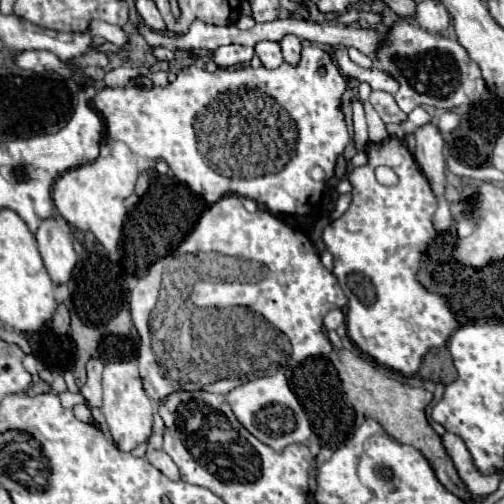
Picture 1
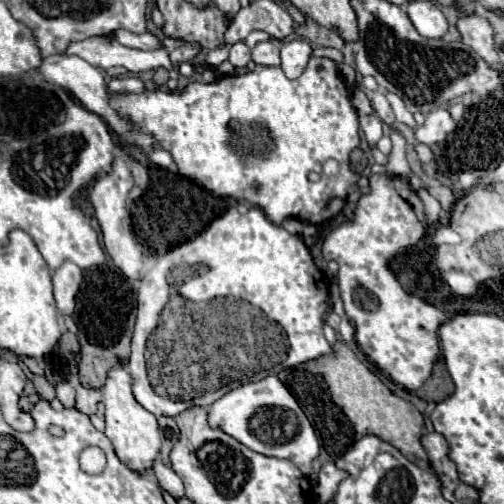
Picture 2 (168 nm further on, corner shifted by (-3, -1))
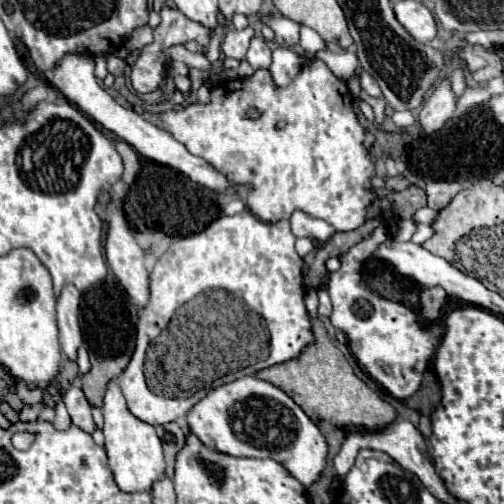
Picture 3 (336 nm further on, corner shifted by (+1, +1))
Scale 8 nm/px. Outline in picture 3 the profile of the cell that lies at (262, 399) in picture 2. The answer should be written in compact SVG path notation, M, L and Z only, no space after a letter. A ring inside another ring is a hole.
M246 376L240 380L234 380L230 384L224 384L220 388L214 388L206 398L202 398L186 416L188 428L198 434L198 438L206 446L214 446L216 450L222 450L226 454L234 456L252 456L252 458L274 458L276 462L282 462L290 474L294 474L306 488L318 480L320 472L326 466L326 454L328 446L320 434L320 430L310 422L310 418L302 412L294 400L276 388L274 384L260 380L258 376Z

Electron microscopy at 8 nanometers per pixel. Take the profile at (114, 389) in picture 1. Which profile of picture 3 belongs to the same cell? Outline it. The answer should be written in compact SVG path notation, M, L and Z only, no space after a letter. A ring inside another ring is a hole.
M116 380L108 382L106 394L104 394L104 436L106 436L106 452L108 452L108 464L114 474L116 484L126 492L142 492L150 490L152 482L164 476L164 456L162 456L162 442L148 422L142 422L136 418L126 404L126 398L118 386Z

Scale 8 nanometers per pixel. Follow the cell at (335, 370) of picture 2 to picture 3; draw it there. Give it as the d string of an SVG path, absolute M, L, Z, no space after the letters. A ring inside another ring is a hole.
M312 320L312 332L316 336L316 342L310 344L298 358L260 370L258 378L284 390L312 418L312 422L318 424L330 448L328 462L332 462L332 458L340 452L342 442L350 430L356 430L358 426L364 430L380 430L392 424L398 418L398 412L390 402L382 400L354 374L352 366L348 364L344 354L334 346L320 320Z

